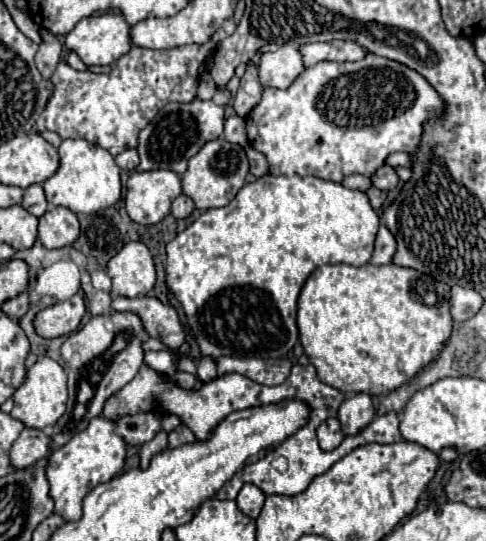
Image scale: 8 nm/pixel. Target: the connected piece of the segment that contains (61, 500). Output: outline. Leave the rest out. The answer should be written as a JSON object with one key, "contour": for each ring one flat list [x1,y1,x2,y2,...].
{"contour":[[102,416,92,418,86,430,78,432,68,444,54,450,48,458,46,478,50,484,50,498,54,502,54,512,68,522,78,520,82,514,82,498,98,484,112,480,122,470,124,458,126,458,126,444,114,432,114,422]]}

